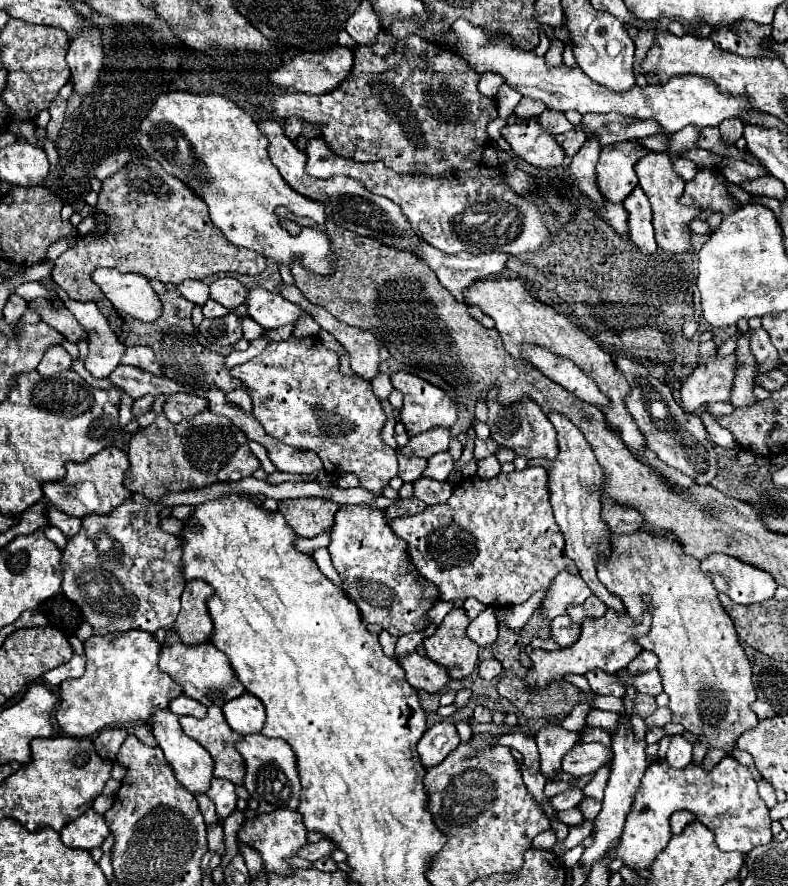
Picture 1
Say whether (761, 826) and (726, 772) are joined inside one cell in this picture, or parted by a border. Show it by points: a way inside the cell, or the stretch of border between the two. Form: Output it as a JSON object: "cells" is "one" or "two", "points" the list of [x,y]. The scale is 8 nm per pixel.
{"cells":"one","points":[[748,819],[733,798]]}

